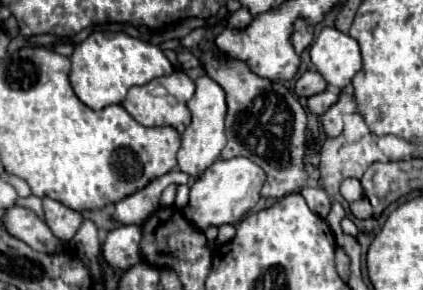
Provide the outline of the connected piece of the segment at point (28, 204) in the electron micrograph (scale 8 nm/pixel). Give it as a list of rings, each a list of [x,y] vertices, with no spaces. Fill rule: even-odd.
[[[27,196],[27,198],[17,198],[17,204],[19,206],[23,206],[23,208],[31,208],[31,210],[35,210],[41,218],[43,218],[43,210],[41,210],[41,198],[37,198],[37,196]]]

